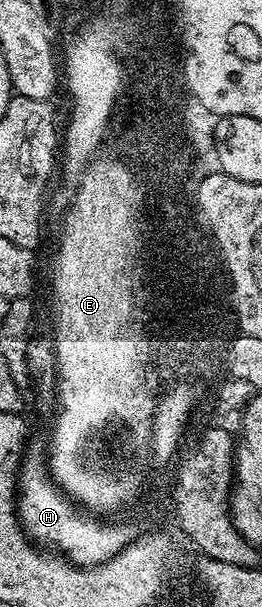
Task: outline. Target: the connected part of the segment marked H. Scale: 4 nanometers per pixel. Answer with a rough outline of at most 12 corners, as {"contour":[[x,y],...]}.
{"contour":[[28,441],[16,512],[28,539],[79,567],[111,561],[142,530],[76,509]]}

